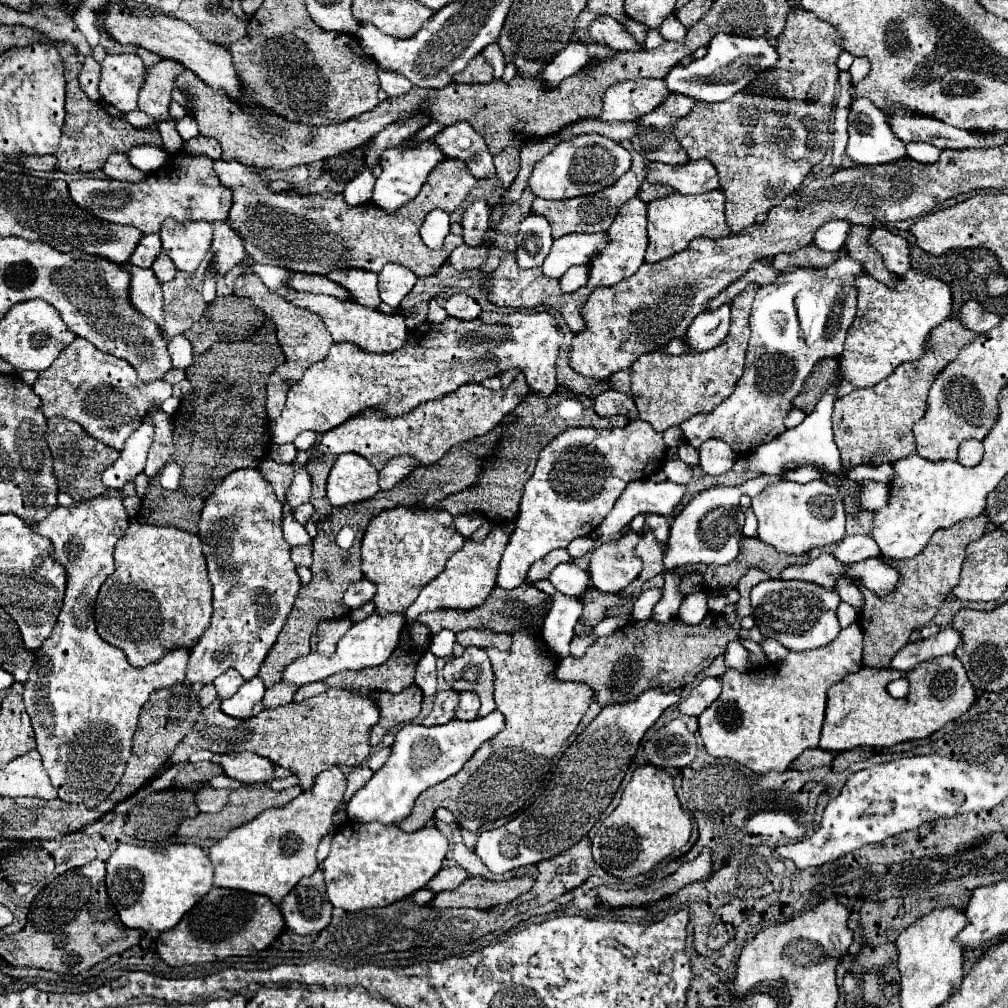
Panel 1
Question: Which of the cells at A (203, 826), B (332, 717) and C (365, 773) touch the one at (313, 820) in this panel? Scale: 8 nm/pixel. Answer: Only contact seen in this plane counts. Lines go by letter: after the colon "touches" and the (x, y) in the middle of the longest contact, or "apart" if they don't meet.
A: touches (260, 813)
B: touches (317, 774)
C: touches (345, 790)

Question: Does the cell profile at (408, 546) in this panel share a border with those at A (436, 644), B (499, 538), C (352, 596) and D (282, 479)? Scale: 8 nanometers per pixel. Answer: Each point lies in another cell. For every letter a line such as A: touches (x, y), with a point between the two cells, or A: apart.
A: apart
B: touches (437, 576)
C: touches (374, 584)
D: apart

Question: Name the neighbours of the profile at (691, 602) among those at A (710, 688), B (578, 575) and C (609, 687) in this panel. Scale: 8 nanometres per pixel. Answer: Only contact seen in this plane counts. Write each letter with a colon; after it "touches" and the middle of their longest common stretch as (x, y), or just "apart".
A: apart
B: apart
C: touches (691, 624)

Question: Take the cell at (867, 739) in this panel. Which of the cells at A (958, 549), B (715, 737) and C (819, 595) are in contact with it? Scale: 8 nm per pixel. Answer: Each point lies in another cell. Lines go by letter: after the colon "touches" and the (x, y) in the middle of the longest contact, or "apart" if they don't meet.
A: touches (876, 667)
B: touches (826, 699)
C: apart

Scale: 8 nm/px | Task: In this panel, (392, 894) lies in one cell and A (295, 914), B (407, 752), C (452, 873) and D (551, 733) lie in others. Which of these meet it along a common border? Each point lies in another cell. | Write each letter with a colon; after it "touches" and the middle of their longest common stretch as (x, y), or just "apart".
A: touches (325, 887)
B: touches (371, 821)
C: touches (433, 877)
D: touches (408, 831)

